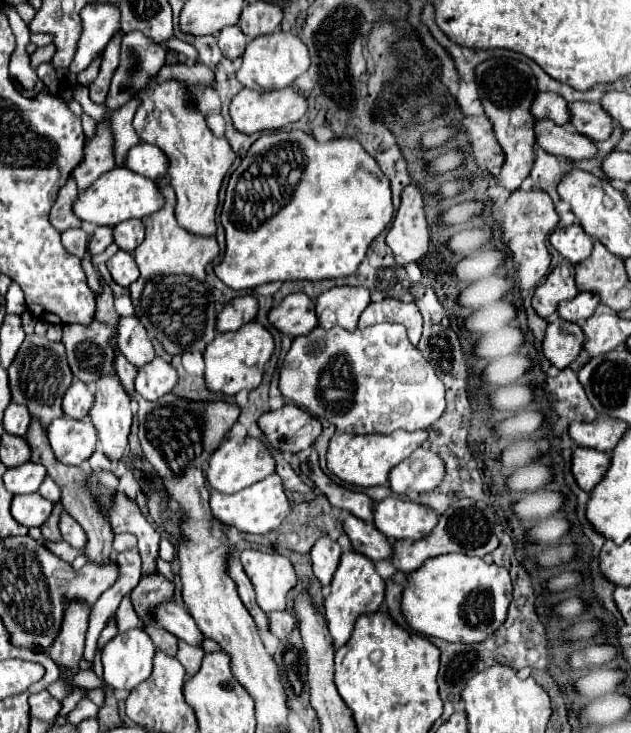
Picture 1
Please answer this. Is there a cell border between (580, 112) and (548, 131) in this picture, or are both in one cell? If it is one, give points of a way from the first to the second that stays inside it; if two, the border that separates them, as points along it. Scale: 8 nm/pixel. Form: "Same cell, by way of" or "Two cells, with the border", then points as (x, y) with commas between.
Two cells, with the border (570, 124), (579, 133), (590, 137), (594, 142)

